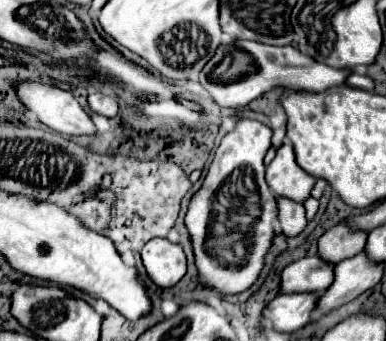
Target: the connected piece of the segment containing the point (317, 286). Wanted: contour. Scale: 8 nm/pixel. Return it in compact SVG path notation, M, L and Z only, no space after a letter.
M305 256L283 270L281 292L323 292L333 282L333 268L335 264L329 264L319 256Z

